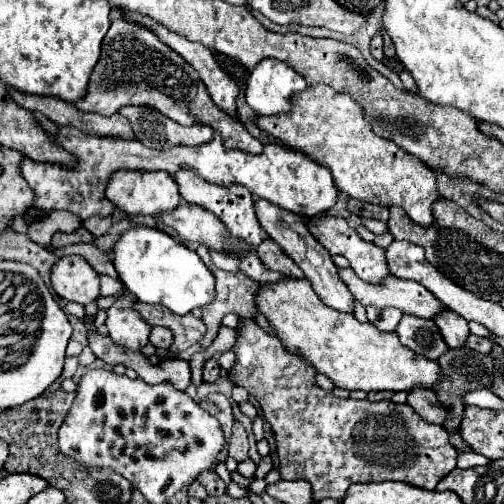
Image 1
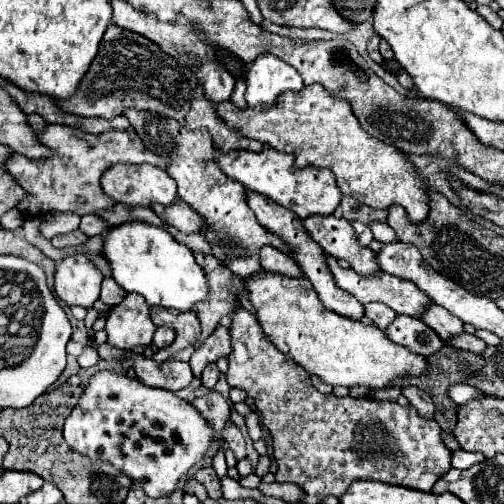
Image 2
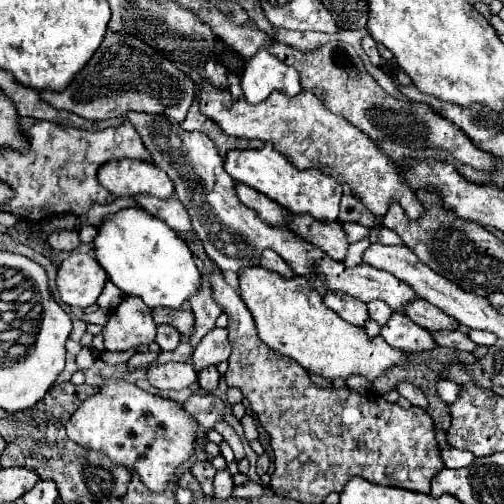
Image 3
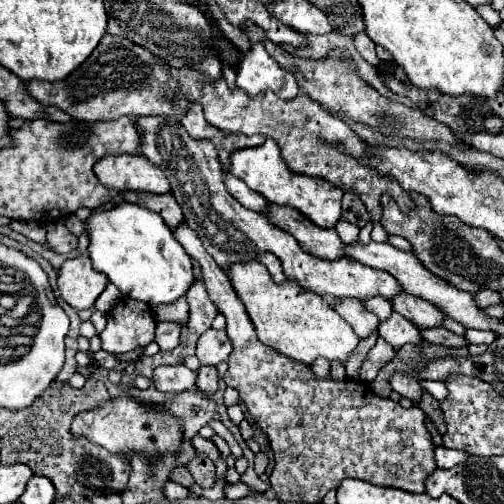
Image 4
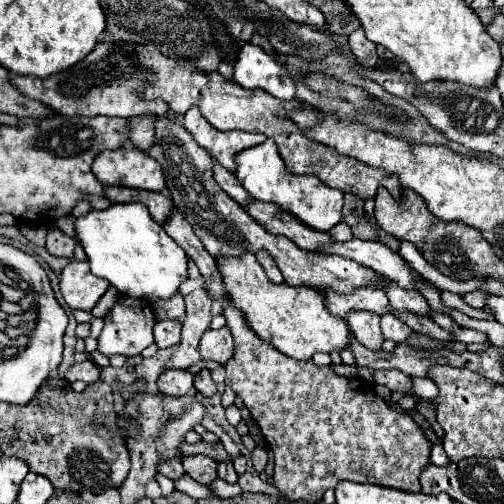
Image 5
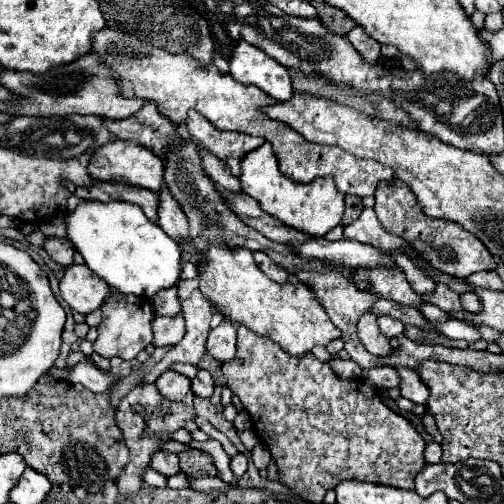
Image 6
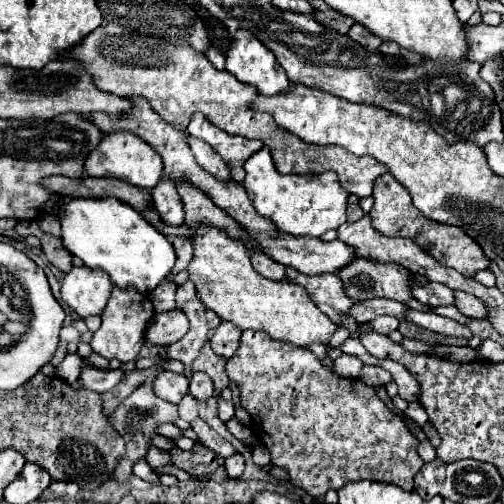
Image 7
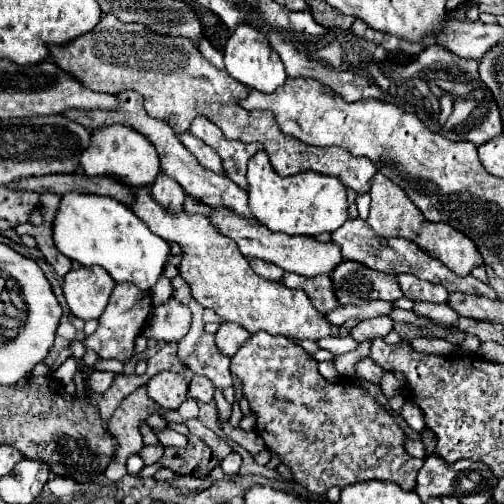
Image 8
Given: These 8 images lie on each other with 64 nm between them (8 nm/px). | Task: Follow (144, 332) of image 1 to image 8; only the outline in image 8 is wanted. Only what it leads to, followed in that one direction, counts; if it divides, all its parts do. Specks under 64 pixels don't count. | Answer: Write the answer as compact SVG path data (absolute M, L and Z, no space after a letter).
M116 284L106 306L106 312L98 318L98 330L84 340L84 346L94 350L100 358L116 358L120 362L128 362L134 356L136 336L142 332L148 314L152 312L152 300L148 292L140 292L140 288L132 284Z

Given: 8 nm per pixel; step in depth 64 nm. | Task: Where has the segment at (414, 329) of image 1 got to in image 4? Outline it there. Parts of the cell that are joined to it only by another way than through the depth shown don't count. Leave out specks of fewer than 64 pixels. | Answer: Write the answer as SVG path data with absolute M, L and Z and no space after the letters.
M392 312L392 316L378 326L378 332L394 350L400 350L406 344L422 344L424 342L416 324L408 322L398 312Z

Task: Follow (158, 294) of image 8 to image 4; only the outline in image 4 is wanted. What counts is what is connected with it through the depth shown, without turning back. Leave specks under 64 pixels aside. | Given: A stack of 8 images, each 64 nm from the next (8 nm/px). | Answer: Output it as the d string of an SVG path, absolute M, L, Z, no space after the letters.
M180 298L176 304L160 304L154 308L154 318L158 322L176 322L180 326L188 324L188 302Z

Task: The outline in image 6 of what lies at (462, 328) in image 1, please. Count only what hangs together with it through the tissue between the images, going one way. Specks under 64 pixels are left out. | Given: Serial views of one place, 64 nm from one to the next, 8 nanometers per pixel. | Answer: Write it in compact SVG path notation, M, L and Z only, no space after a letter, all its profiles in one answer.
M398 266L396 268L378 268L378 270L360 268L358 276L356 276L356 284L358 284L358 288L368 288L370 292L380 292L382 298L398 302L398 304L406 304L406 306L414 306L414 308L424 304L420 294L416 294L410 288L404 272Z

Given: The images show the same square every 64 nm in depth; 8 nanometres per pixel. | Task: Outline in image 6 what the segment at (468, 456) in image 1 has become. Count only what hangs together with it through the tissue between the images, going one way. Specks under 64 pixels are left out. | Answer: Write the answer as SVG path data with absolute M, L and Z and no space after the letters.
M430 442L424 450L424 456L426 456L428 464L440 464L442 462L442 446L436 442Z

